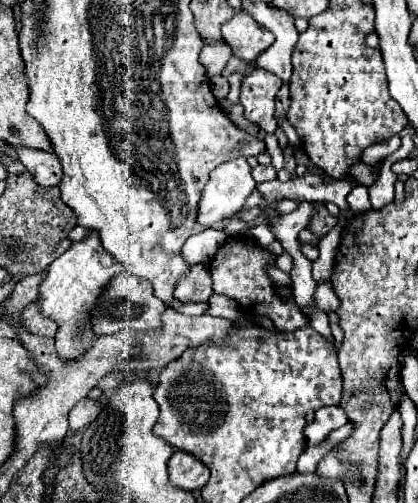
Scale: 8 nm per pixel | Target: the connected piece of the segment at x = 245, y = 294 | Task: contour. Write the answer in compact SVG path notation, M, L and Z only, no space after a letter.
M241 236L241 238L229 238L219 252L215 254L213 262L209 264L211 278L213 278L213 292L229 296L241 304L241 308L251 316L269 316L277 330L297 330L305 324L309 324L307 316L301 312L301 308L295 304L295 300L285 300L277 294L275 284L265 272L265 264L275 262L275 254L269 254L261 250L253 240Z

